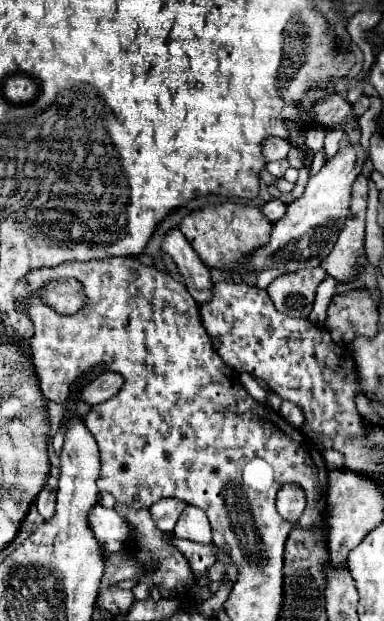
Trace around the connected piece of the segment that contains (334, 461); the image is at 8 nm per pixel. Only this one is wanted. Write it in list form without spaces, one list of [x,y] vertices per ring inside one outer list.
[[[325,450],[322,454],[329,470],[344,466],[345,458],[343,454],[335,450]]]

